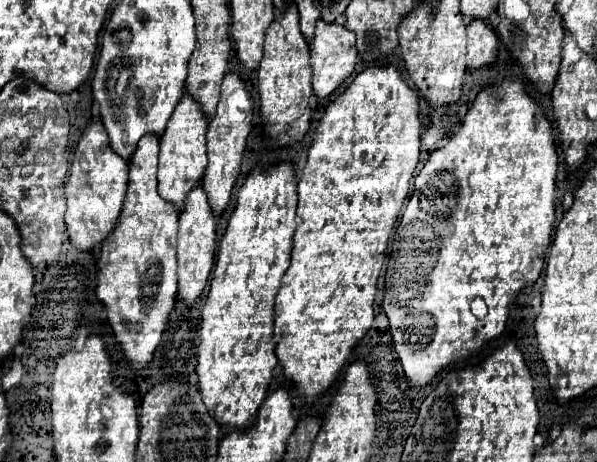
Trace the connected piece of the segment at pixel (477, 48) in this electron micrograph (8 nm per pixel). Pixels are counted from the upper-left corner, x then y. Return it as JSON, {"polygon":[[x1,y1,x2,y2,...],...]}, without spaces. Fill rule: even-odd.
{"polygon":[[472,20,466,28,468,32,468,70,480,70,496,62,498,38,496,34,480,20]]}

